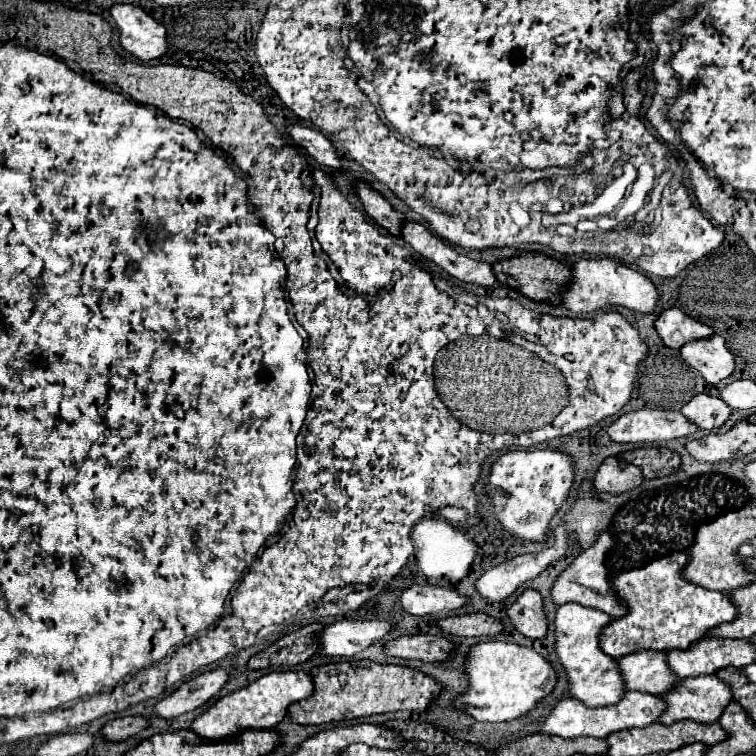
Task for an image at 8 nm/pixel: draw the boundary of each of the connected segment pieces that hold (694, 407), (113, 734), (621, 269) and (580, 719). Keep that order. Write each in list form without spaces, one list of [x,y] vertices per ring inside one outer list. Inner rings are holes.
[[[700,394],[700,396],[694,396],[680,412],[700,428],[714,430],[724,426],[724,422],[732,414],[732,408],[718,396]]]
[[[126,716],[126,718],[116,718],[112,722],[108,722],[102,728],[102,736],[110,742],[122,742],[128,740],[132,736],[136,736],[138,732],[142,732],[144,728],[148,728],[148,720],[142,716]]]
[[[594,258],[594,260],[578,260],[572,266],[576,280],[564,292],[564,306],[576,314],[592,314],[602,308],[628,308],[640,314],[652,314],[658,302],[656,286],[638,270],[614,262],[610,258]]]
[[[626,692],[624,700],[614,706],[604,708],[588,708],[580,700],[566,698],[558,702],[558,706],[550,712],[550,716],[542,722],[540,732],[556,734],[562,738],[578,738],[578,736],[594,736],[594,738],[608,738],[608,734],[626,730],[626,728],[644,728],[654,724],[660,714],[666,710],[666,702],[660,696],[644,694],[644,692]]]

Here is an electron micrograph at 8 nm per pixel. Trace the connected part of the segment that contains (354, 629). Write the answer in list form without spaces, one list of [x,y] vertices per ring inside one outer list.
[[[340,620],[324,628],[320,638],[322,654],[330,654],[336,658],[354,658],[370,644],[382,640],[394,628],[388,620]]]

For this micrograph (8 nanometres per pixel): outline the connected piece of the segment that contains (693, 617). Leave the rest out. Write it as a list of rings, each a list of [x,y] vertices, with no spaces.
[[[678,552],[654,560],[640,570],[630,570],[612,578],[618,598],[628,606],[628,614],[602,632],[602,652],[620,658],[640,650],[688,650],[694,642],[706,638],[712,628],[736,620],[736,606],[728,594],[694,586],[682,576],[688,558],[686,552]]]

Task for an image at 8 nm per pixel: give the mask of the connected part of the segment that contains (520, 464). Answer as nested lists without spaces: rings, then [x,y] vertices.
[[[518,450],[506,452],[494,462],[486,492],[494,502],[496,518],[502,528],[522,540],[544,542],[548,524],[566,502],[574,478],[576,466],[568,454],[558,450]]]

